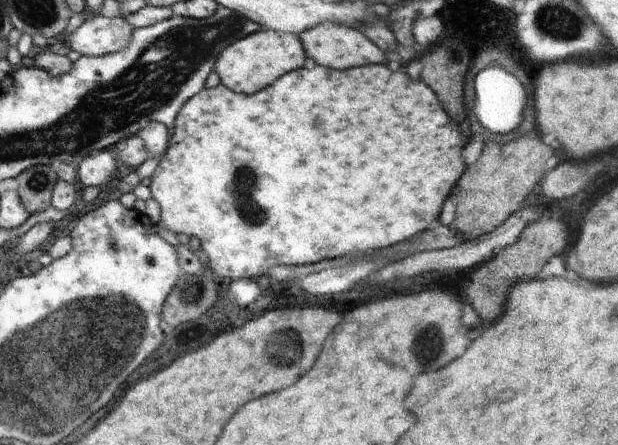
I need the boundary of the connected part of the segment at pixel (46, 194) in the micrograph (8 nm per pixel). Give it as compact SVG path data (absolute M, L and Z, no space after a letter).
M36 165L19 174L16 182L19 197L31 216L51 206L51 196L59 179L56 168L50 165Z

